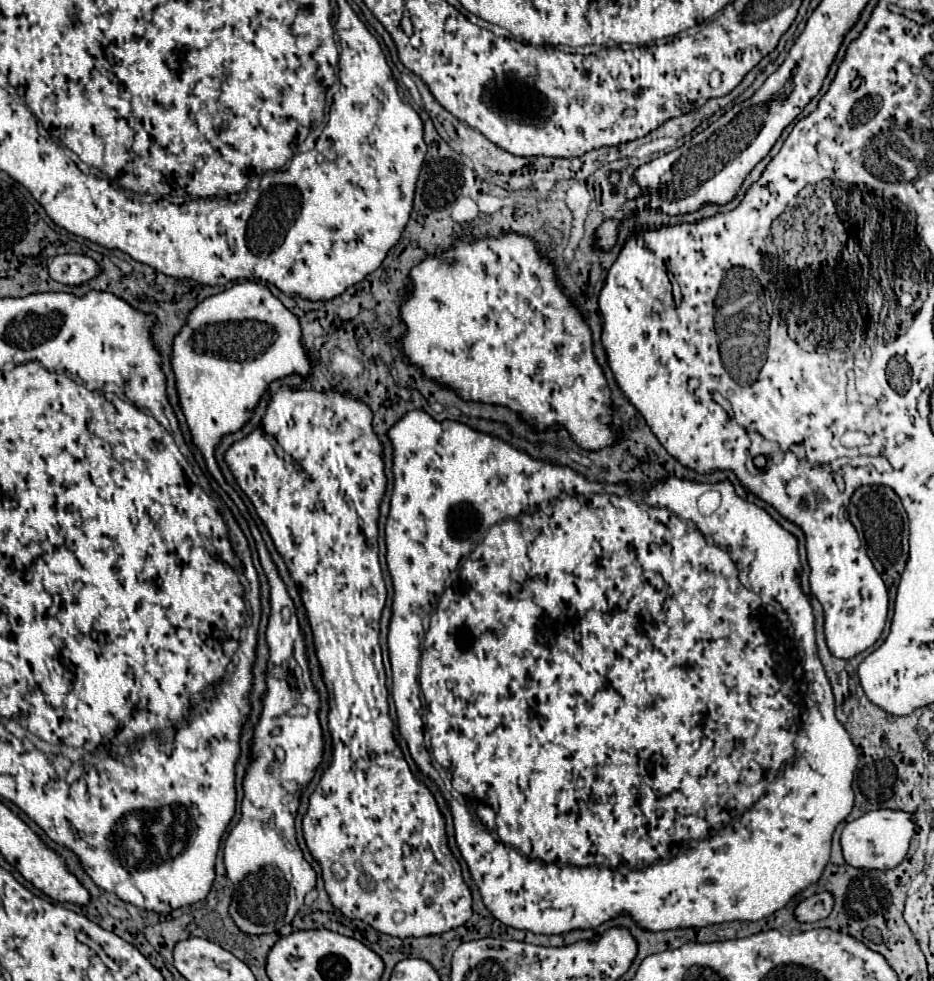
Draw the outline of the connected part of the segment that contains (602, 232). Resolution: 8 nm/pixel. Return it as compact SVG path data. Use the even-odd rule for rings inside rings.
M614 219L614 221L602 223L602 227L596 231L596 243L602 249L610 249L616 243L616 227L618 227L618 221Z

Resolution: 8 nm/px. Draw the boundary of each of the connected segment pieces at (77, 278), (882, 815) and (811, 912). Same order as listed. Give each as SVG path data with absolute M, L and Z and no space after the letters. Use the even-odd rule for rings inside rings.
M58 255L50 261L48 273L62 285L84 285L98 277L102 269L92 257L86 255Z
M888 809L870 811L844 827L842 853L846 863L858 869L892 869L904 859L912 835L914 835L914 823L910 821L910 815Z
M816 893L810 899L800 901L800 905L794 911L794 917L800 923L814 923L818 919L826 919L832 911L832 895L830 893Z

